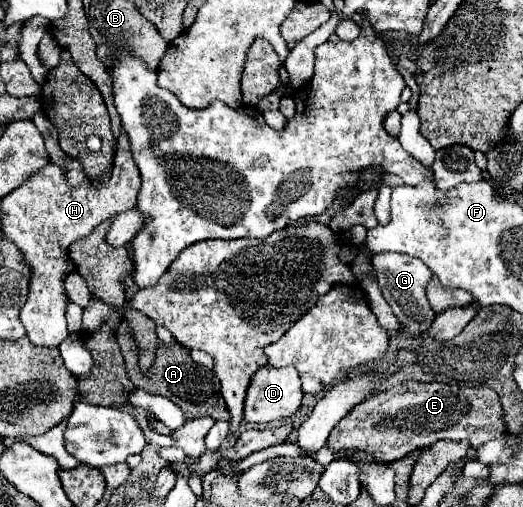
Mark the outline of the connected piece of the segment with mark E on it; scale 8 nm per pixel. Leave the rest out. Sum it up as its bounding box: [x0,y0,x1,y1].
[327,382,505,462]

